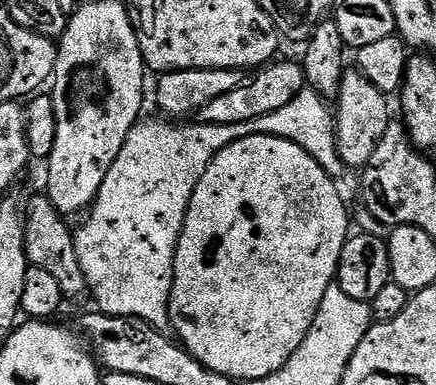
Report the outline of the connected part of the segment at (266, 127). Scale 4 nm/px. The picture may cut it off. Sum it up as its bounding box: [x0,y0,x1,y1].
[74,87,315,330]

